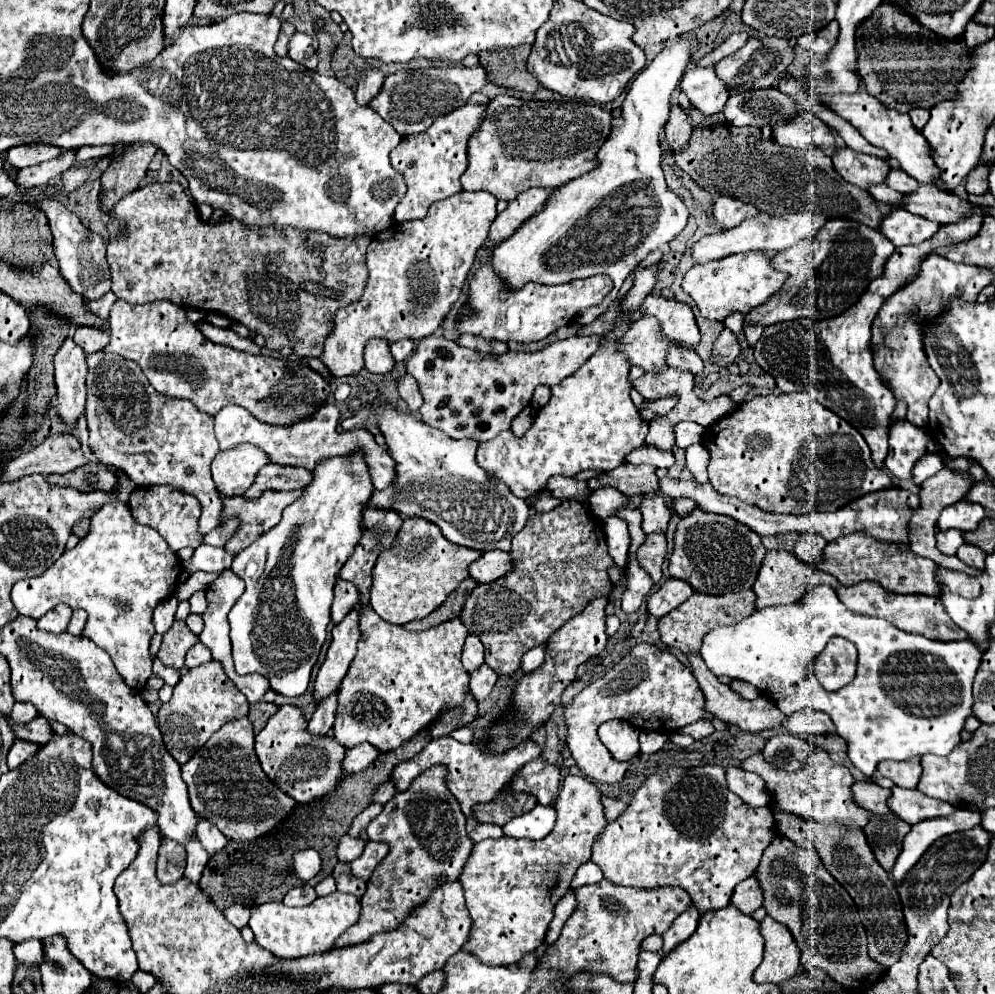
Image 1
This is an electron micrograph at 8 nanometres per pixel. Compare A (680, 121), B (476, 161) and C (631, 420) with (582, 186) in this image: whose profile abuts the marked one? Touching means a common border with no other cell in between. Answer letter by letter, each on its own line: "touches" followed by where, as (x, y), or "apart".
A: touches (667, 118)
B: touches (591, 169)
C: touches (636, 267)

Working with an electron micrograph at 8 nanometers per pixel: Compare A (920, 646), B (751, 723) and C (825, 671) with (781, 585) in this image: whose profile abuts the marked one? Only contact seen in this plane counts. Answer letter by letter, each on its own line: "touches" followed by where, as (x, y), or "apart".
A: touches (799, 599)
B: apart
C: apart

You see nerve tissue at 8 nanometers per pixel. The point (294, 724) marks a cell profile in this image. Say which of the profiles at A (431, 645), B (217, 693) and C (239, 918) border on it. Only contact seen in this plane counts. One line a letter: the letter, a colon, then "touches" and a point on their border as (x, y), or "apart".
A: touches (336, 740)
B: apart
C: apart

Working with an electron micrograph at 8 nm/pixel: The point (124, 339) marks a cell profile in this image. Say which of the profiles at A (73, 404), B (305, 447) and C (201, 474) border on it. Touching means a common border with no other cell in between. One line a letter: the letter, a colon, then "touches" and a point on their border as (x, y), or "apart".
A: apart
B: touches (265, 421)
C: touches (154, 387)

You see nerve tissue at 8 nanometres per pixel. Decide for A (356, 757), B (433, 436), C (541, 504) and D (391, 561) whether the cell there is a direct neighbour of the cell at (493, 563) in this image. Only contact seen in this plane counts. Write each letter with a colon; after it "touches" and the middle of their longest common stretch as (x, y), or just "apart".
A: apart
B: touches (496, 548)
C: apart
D: touches (471, 563)

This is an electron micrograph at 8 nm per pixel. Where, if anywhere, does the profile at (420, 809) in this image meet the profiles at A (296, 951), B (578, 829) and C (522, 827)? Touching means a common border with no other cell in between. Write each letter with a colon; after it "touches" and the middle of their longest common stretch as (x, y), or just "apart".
A: touches (351, 925)
B: touches (466, 862)
C: apart

